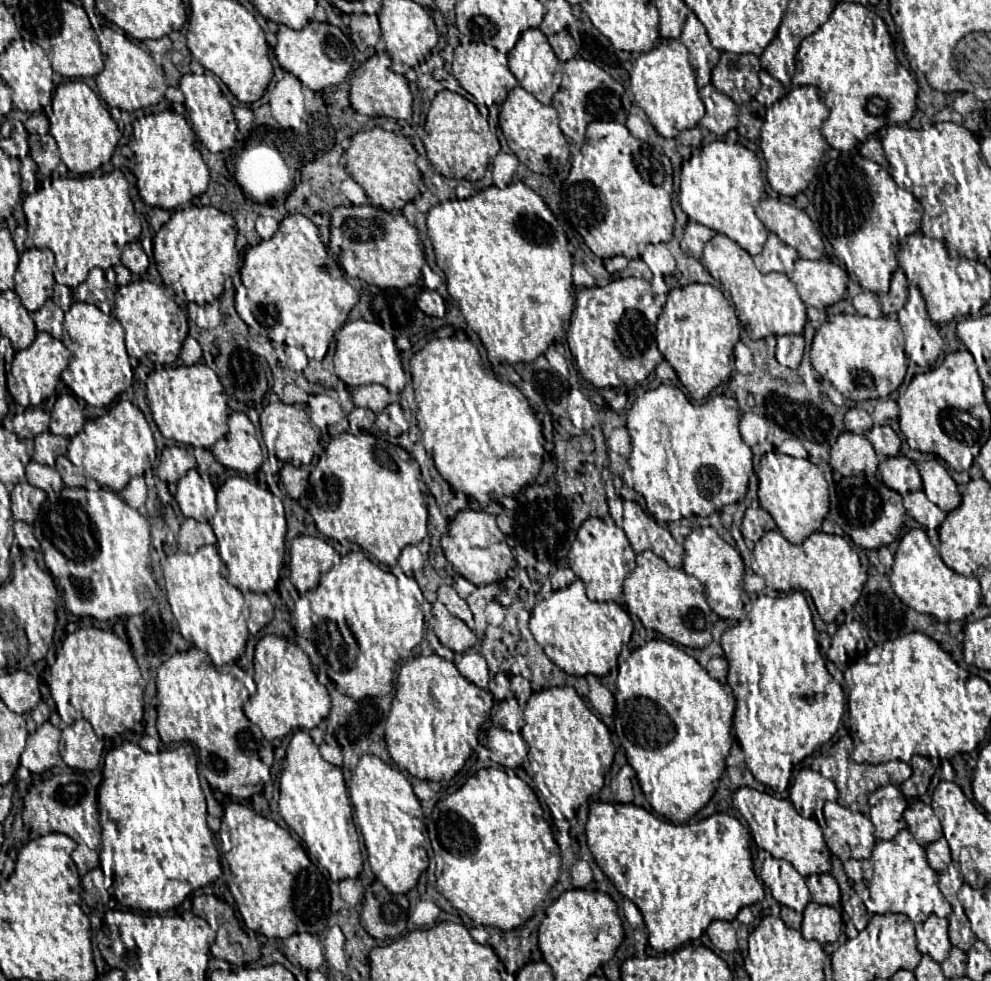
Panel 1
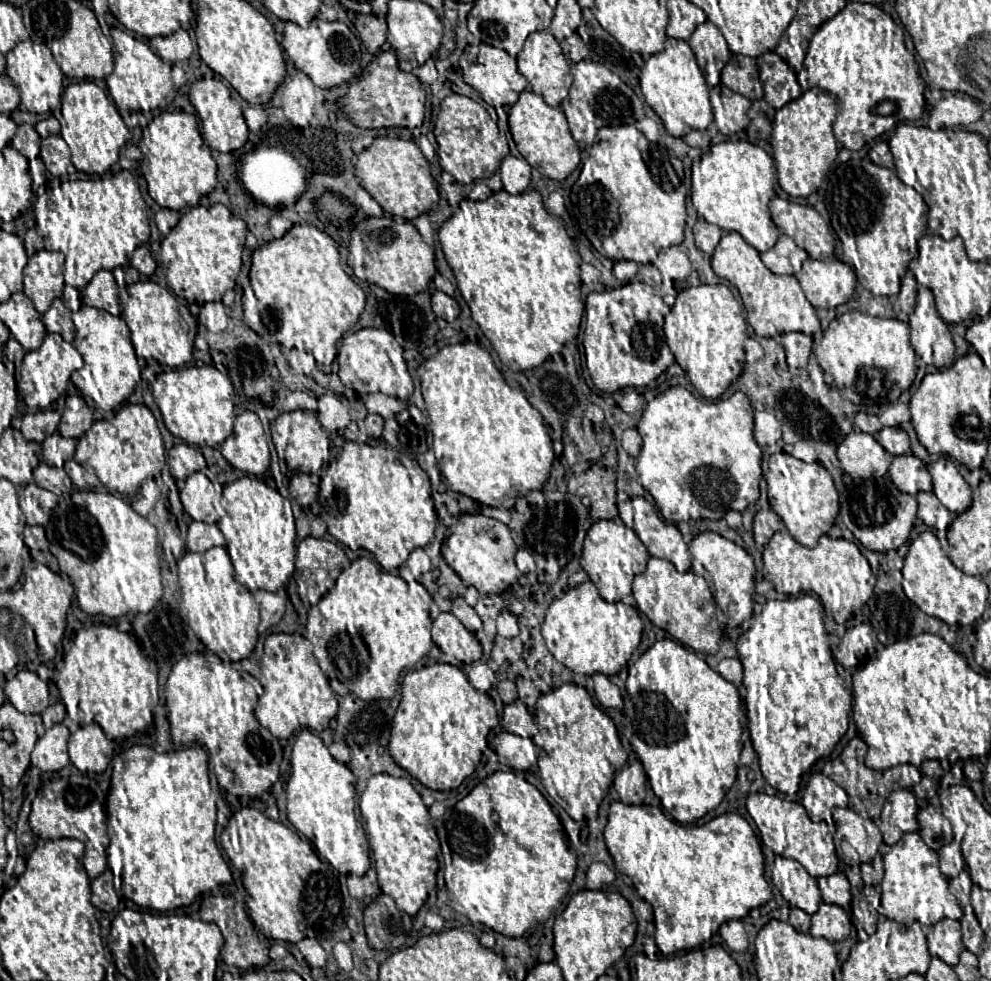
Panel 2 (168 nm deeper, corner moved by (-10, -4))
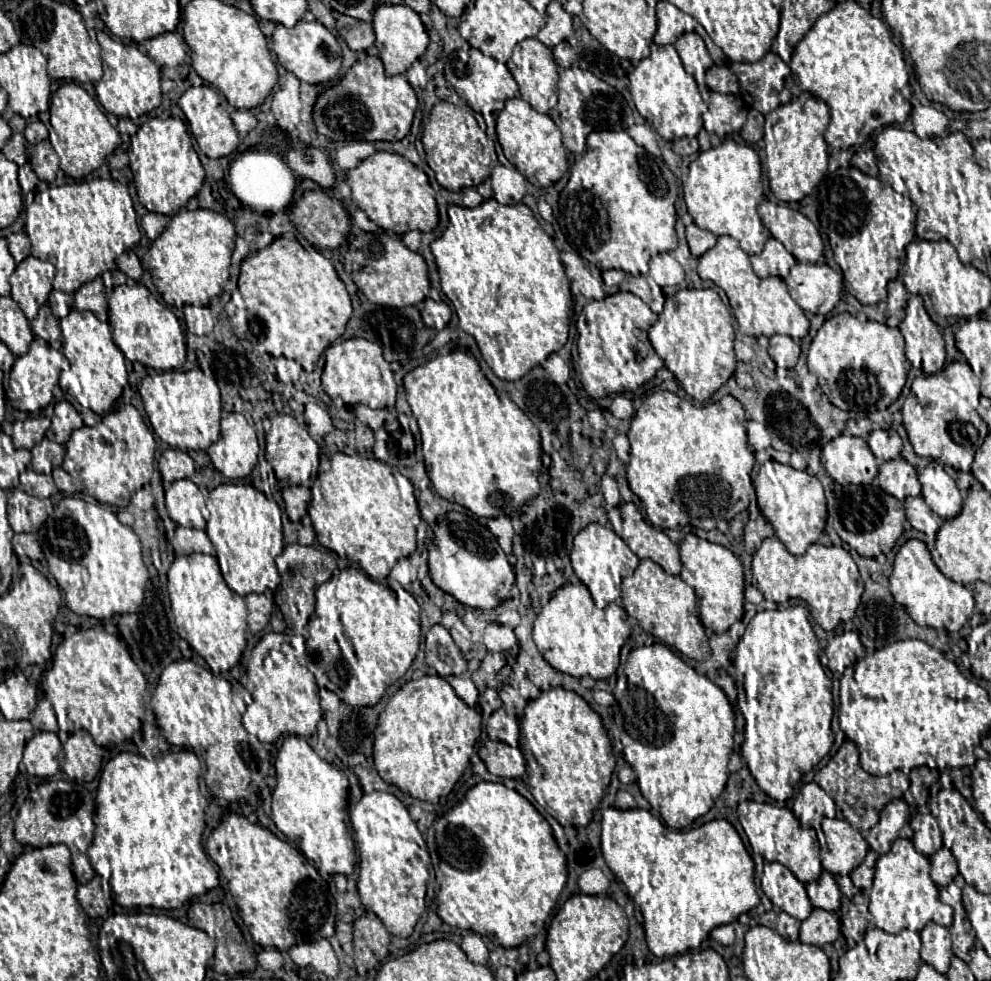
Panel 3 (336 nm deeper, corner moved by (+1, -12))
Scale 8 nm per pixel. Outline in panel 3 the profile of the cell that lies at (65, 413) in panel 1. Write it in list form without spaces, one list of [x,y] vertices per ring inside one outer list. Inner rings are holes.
[[[66,400],[58,402],[54,408],[54,418],[52,418],[52,426],[46,432],[46,437],[49,440],[58,442],[58,444],[66,444],[70,434],[76,428],[82,428],[84,422],[80,418],[80,414],[74,410],[74,406]]]

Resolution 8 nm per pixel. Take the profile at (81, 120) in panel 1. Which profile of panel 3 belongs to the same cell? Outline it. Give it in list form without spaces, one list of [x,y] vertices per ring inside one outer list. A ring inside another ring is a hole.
[[[62,84],[51,96],[49,114],[52,132],[48,139],[60,158],[60,168],[76,180],[100,168],[106,162],[106,156],[110,156],[121,144],[118,130],[108,122],[98,102],[80,84]]]

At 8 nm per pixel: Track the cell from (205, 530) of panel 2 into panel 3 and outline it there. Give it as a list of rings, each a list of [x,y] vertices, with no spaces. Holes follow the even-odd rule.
[[[176,528],[176,536],[174,536],[174,554],[176,556],[186,556],[192,552],[202,552],[202,554],[212,554],[214,546],[208,538],[208,534],[204,530],[194,530],[194,528]]]

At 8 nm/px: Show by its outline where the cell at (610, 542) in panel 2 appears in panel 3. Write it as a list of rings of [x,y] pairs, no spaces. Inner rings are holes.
[[[588,524],[584,530],[576,534],[570,560],[576,576],[588,586],[596,606],[600,608],[620,598],[623,578],[621,572],[635,570],[640,562],[638,556],[626,546],[626,542],[620,536],[616,536],[612,528],[606,528],[602,524]]]

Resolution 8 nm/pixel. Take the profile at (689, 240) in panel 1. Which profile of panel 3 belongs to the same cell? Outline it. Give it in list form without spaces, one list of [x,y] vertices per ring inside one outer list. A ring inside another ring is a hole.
[[[696,224],[686,226],[686,240],[688,240],[690,252],[694,256],[702,256],[706,250],[710,250],[716,244],[716,236],[712,232],[708,232],[708,230],[698,228]]]

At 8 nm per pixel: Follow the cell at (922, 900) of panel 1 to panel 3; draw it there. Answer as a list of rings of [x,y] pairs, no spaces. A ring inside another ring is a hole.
[[[898,838],[892,850],[878,858],[868,910],[874,926],[888,934],[898,934],[902,930],[918,932],[932,921],[949,927],[953,921],[952,908],[940,901],[938,886],[930,878],[930,860],[916,852],[914,844],[906,838]]]

